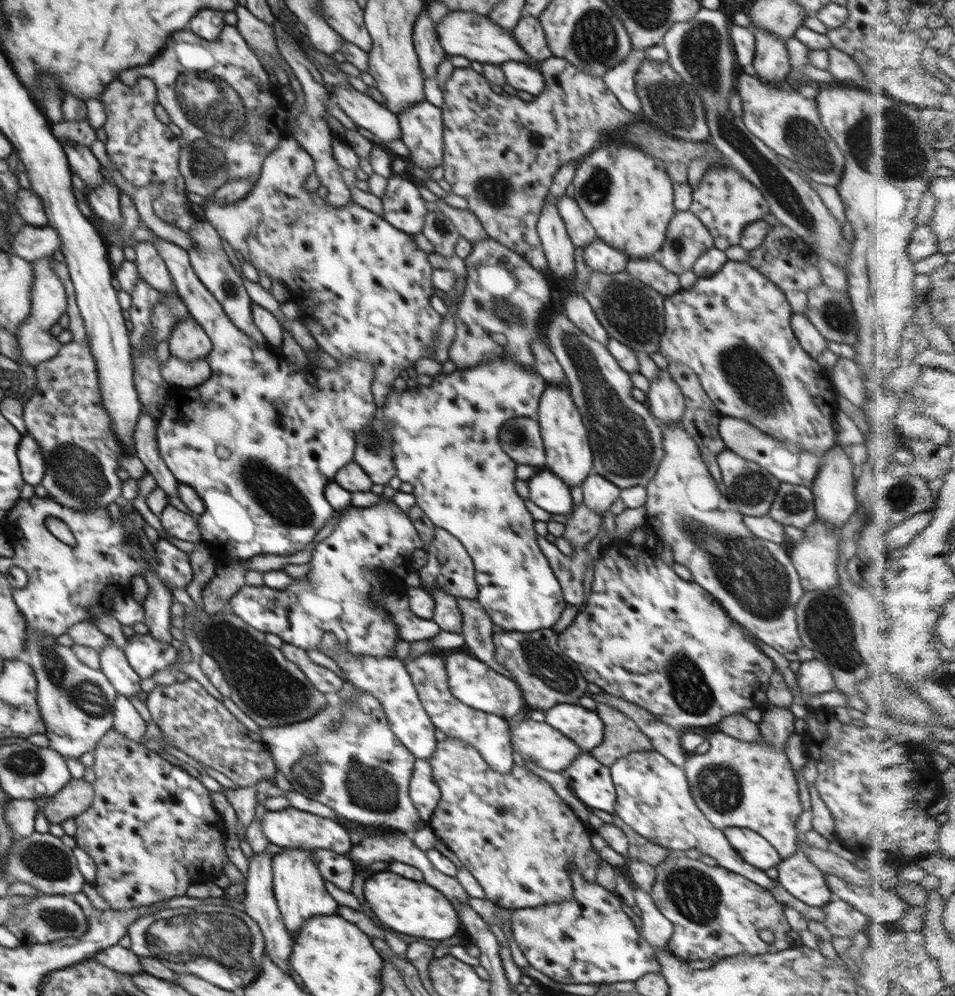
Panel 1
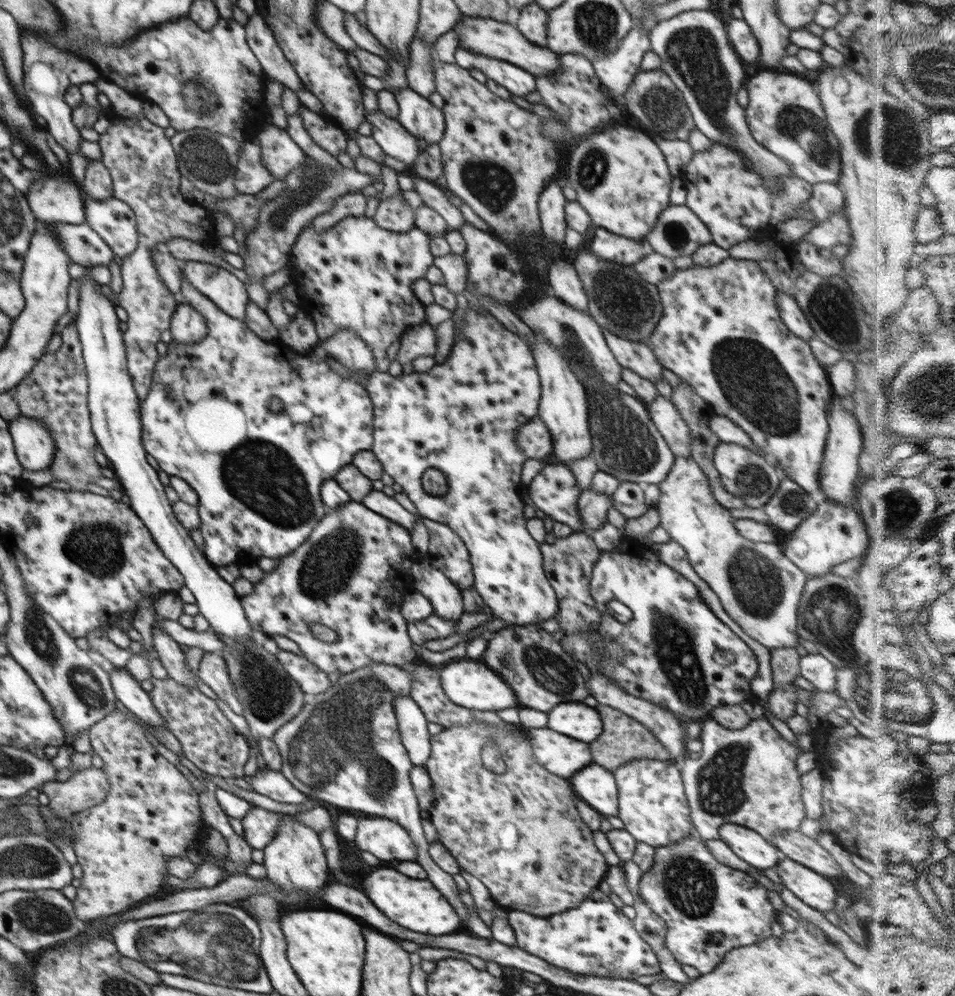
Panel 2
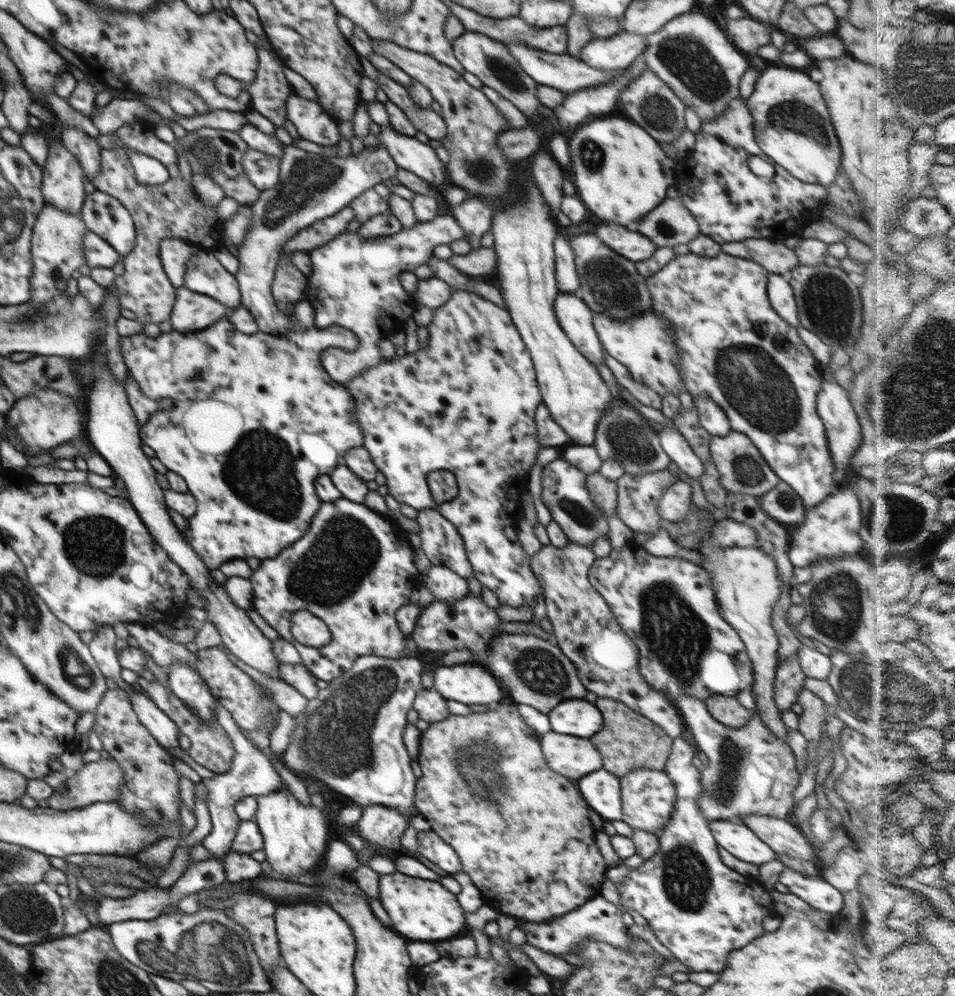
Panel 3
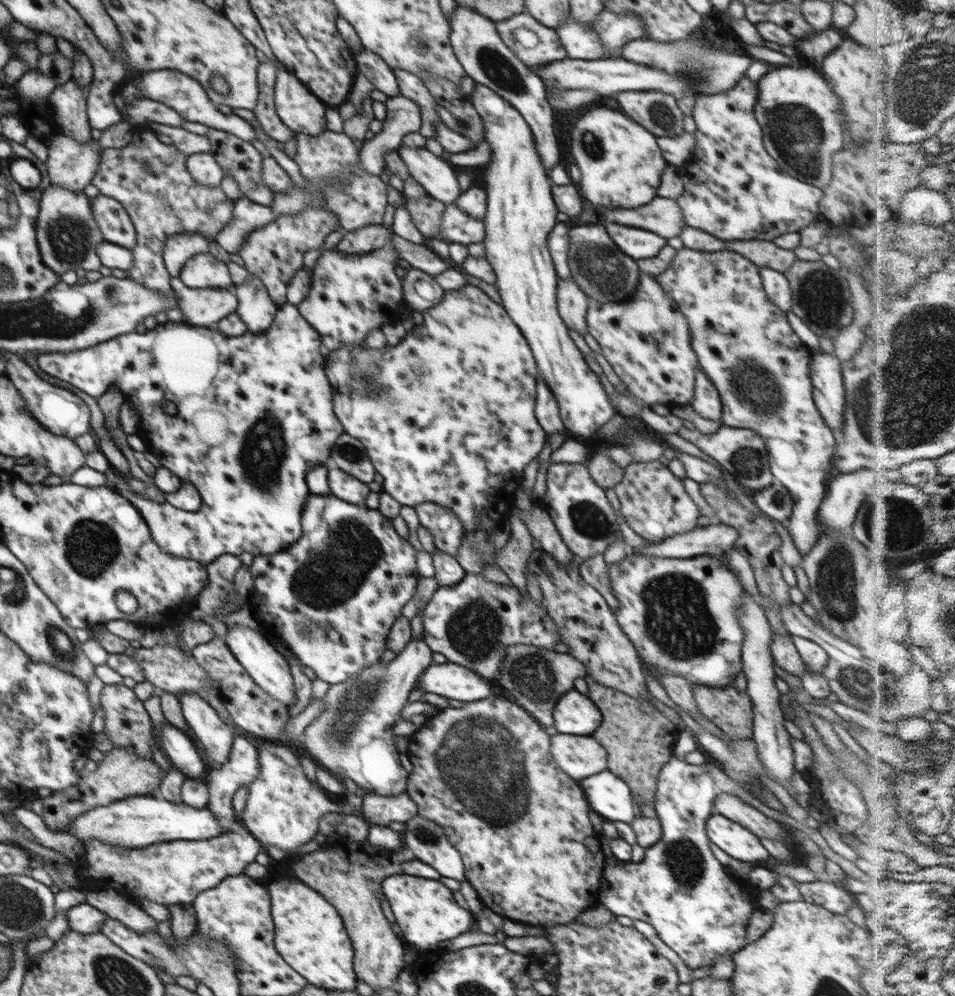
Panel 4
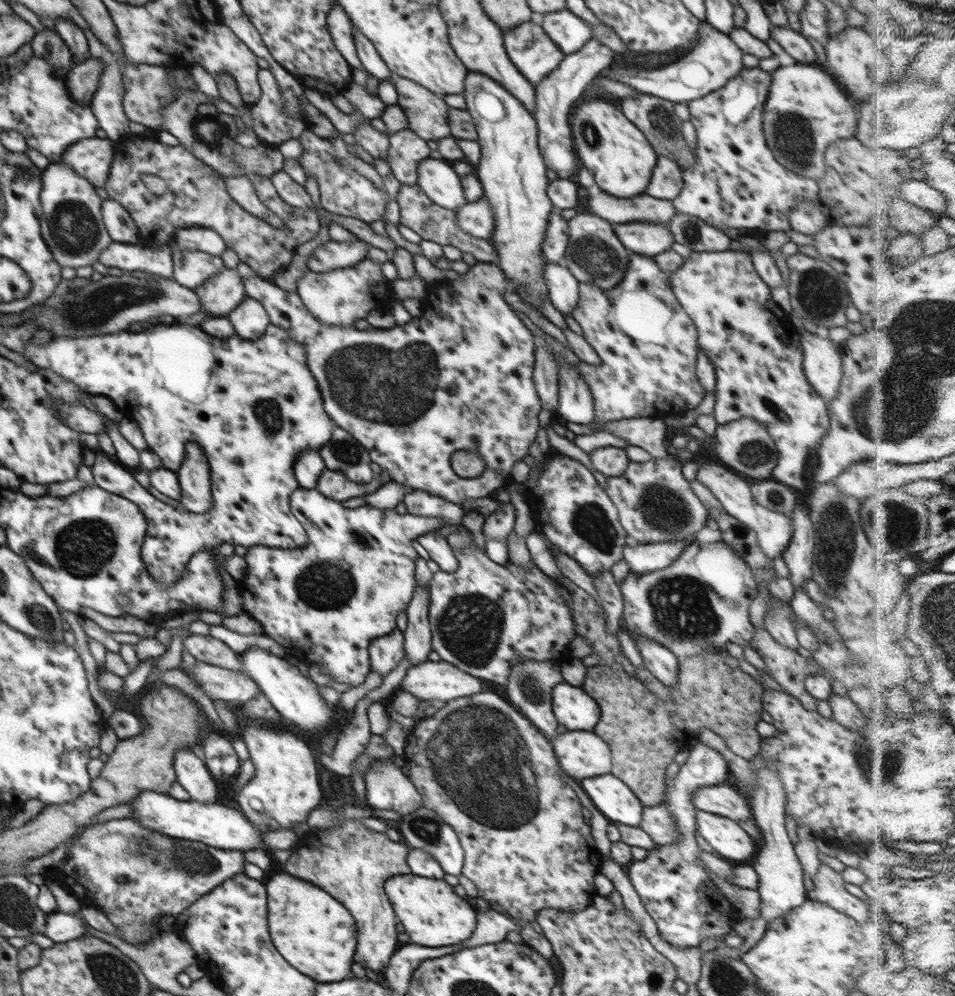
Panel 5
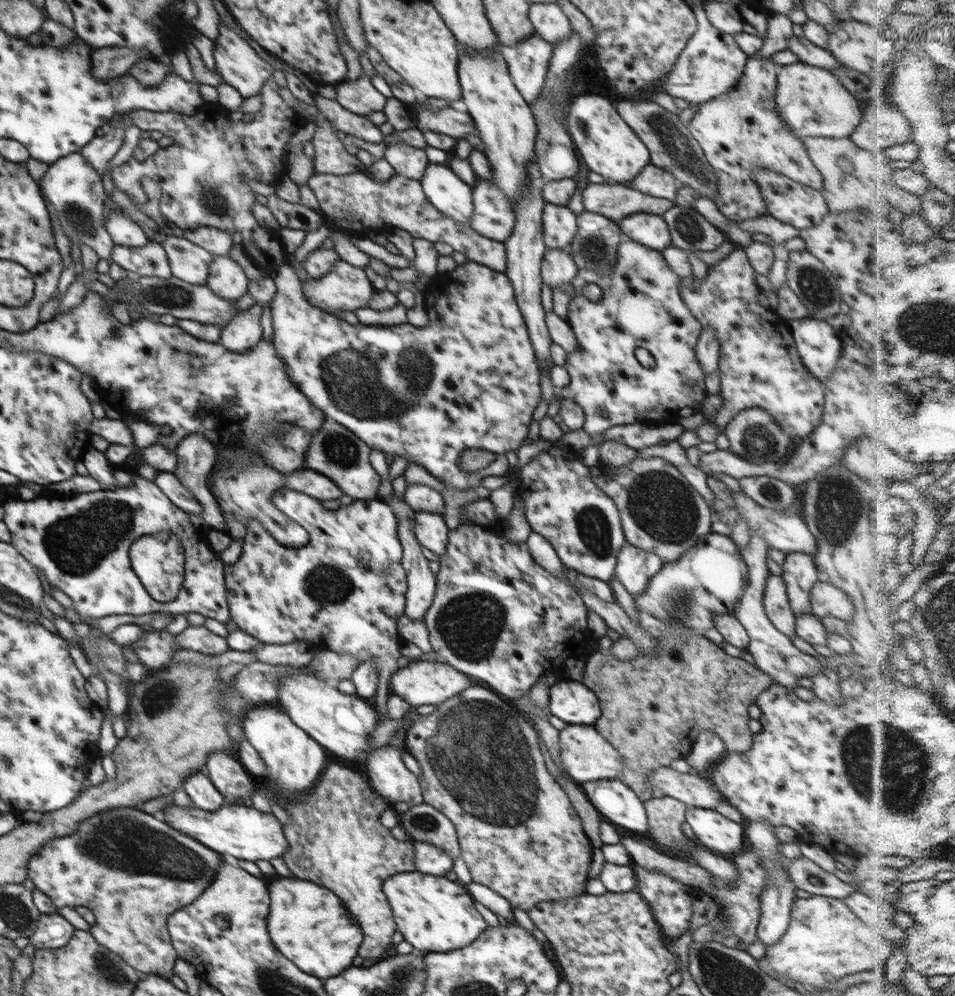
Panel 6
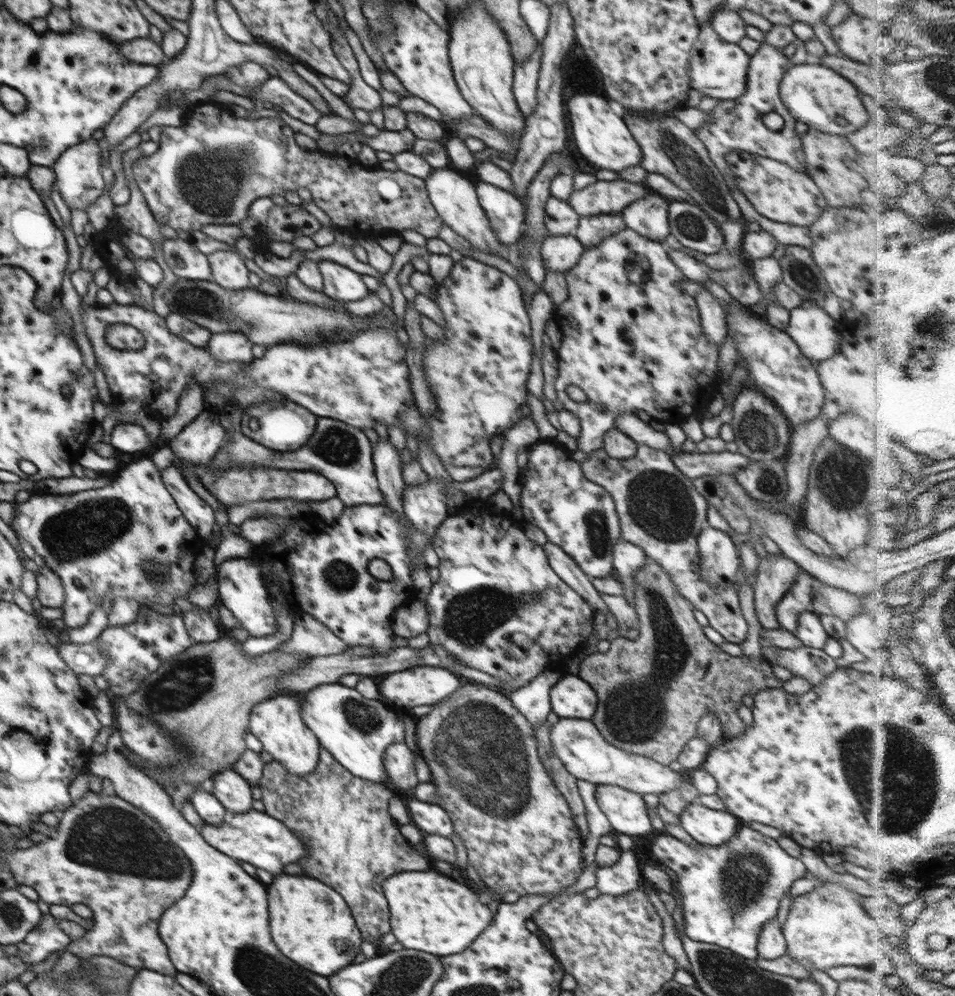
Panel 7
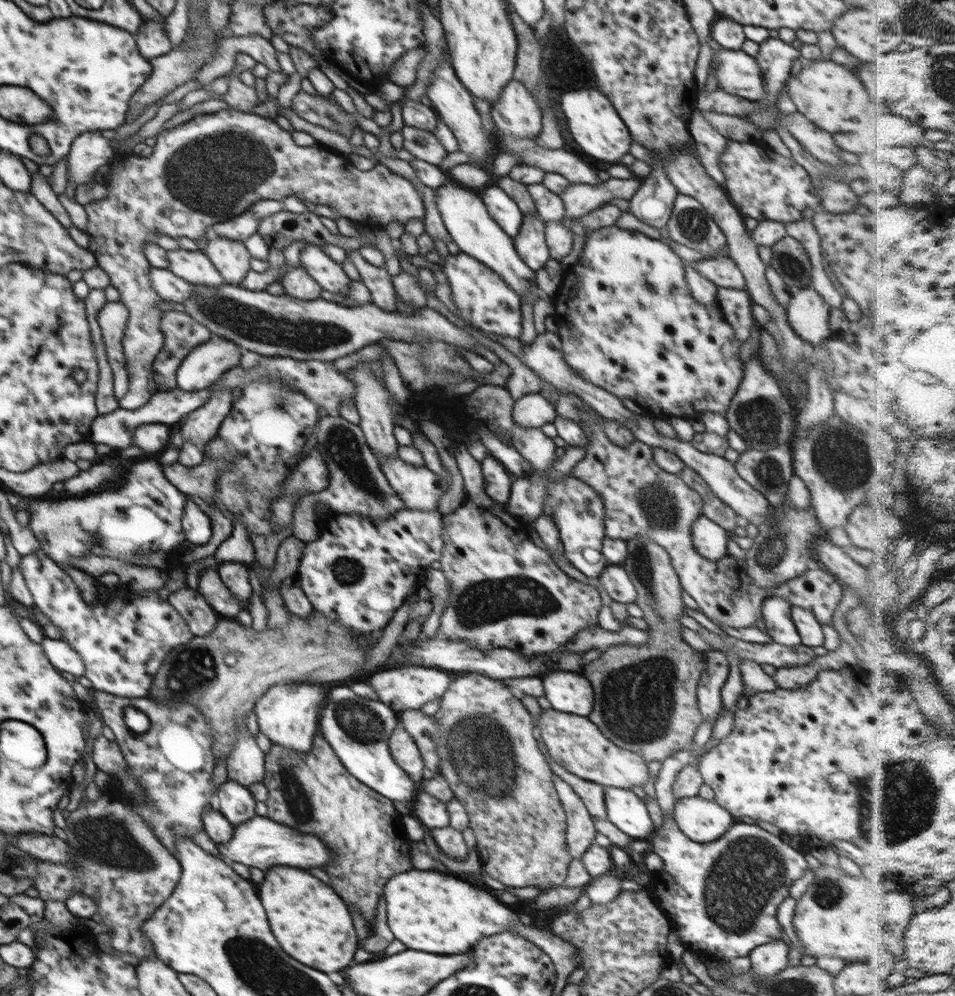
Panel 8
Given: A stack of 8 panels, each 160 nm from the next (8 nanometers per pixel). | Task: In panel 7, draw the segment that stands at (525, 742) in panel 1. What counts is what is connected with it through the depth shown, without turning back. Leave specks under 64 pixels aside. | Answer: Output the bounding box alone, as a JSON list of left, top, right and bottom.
[550,718,685,795]

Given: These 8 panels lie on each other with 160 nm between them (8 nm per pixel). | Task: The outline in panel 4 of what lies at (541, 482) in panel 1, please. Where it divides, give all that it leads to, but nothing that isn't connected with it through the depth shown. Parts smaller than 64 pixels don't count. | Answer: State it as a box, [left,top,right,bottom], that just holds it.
[542,464,624,561]

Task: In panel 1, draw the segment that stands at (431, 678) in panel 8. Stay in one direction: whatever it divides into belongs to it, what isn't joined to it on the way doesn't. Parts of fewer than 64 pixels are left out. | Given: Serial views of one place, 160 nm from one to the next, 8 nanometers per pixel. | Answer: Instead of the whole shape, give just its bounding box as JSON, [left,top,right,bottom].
[446,650,526,719]

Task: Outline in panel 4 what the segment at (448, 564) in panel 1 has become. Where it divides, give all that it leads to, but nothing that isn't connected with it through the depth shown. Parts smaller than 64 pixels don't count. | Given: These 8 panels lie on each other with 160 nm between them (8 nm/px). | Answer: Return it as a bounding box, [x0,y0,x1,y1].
[414,502,465,558]

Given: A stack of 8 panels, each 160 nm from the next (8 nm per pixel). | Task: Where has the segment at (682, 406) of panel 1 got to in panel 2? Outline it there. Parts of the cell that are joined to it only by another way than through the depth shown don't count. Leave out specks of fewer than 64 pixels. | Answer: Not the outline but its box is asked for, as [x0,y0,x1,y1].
[646,394,692,458]

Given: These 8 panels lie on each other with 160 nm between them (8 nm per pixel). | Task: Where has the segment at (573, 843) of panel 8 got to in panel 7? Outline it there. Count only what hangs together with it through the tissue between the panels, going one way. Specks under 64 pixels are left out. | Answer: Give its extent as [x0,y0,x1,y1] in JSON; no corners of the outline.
[549,754,589,840]

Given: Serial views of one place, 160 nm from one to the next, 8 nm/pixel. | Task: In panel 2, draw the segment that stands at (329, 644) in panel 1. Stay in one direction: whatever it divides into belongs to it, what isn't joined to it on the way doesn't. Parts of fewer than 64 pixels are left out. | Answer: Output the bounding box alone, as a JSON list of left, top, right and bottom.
[395,695,431,766]

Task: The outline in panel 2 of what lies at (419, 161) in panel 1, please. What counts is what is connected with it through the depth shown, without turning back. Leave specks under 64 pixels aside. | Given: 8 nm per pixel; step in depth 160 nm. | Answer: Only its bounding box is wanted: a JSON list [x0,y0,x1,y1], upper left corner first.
[392,89,445,145]

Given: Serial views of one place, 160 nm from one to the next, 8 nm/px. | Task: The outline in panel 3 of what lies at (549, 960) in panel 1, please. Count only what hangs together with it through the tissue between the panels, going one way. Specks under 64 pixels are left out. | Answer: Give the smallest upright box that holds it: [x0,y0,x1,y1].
[515,894,631,957]

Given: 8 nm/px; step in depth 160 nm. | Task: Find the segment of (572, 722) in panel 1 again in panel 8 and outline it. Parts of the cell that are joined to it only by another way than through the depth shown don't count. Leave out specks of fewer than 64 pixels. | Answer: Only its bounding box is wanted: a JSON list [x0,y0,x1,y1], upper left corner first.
[542,671,594,717]

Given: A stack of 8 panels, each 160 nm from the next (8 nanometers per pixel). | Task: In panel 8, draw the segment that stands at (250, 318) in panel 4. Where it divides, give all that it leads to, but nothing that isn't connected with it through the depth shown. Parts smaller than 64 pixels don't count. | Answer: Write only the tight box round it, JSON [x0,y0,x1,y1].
[177,339,240,392]

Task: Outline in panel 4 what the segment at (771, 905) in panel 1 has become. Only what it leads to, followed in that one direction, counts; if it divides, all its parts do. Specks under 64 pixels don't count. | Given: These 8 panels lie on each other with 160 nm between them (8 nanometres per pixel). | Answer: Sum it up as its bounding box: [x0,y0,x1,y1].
[600,730,757,969]

